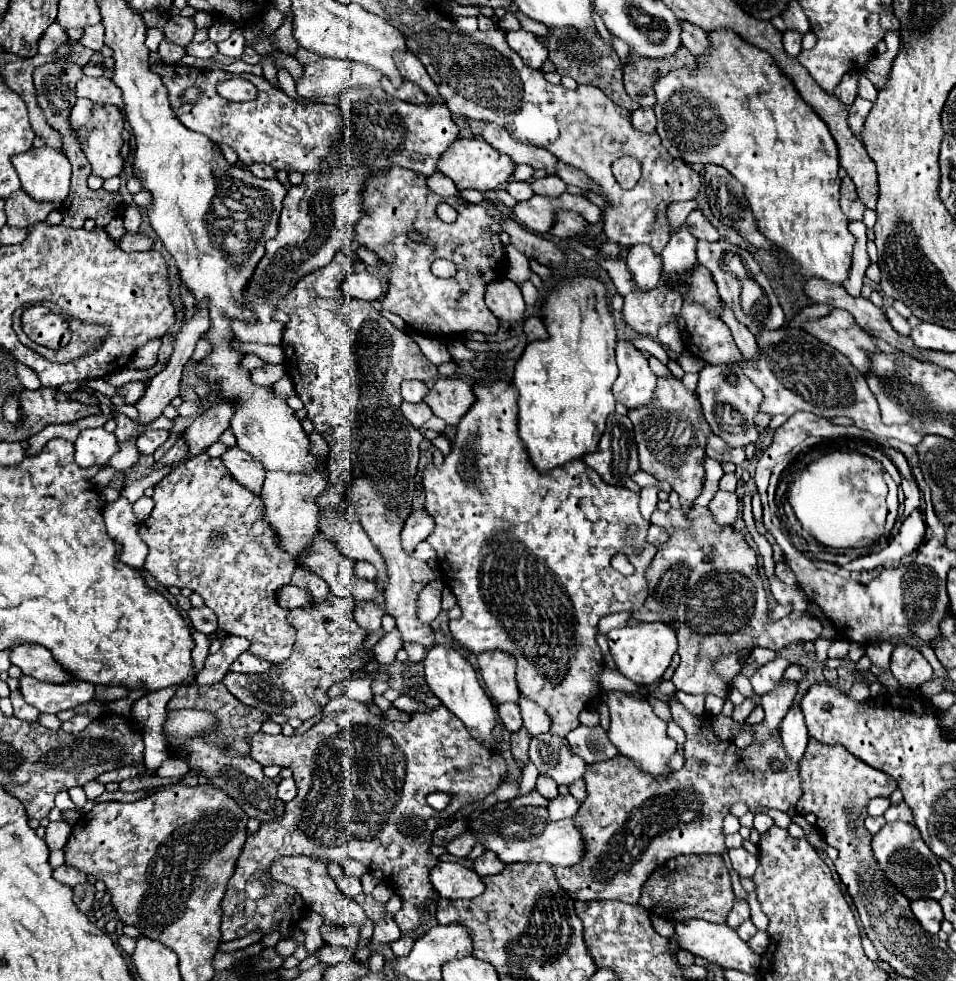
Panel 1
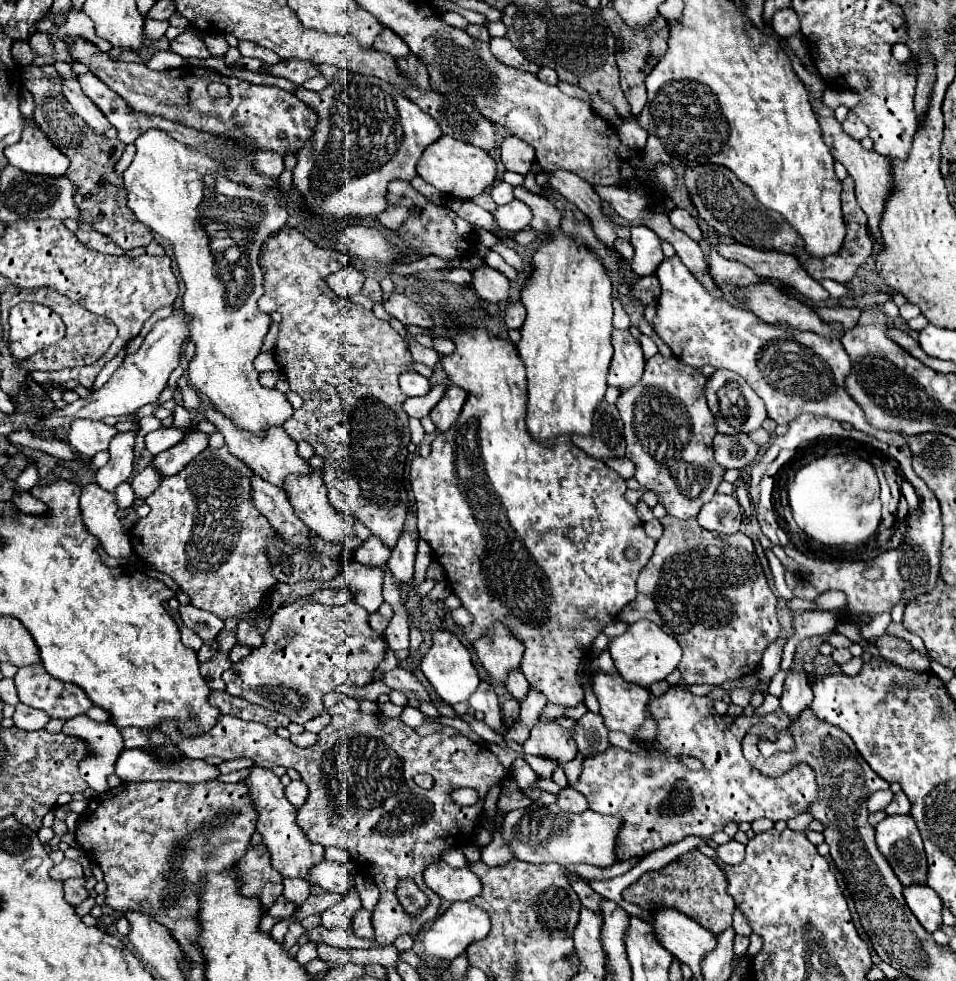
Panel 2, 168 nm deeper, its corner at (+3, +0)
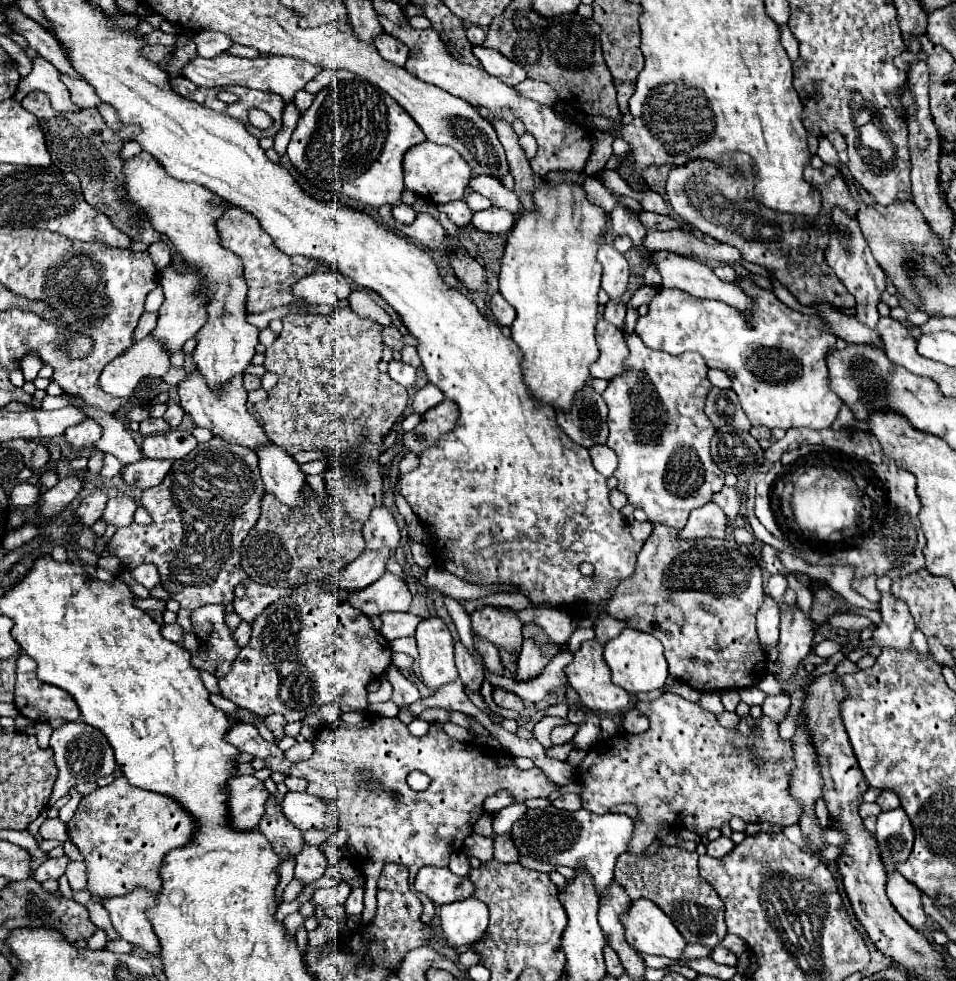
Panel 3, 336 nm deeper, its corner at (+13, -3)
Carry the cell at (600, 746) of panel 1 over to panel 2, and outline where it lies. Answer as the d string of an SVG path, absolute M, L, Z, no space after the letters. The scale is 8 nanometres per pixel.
M586 712L574 728L574 742L584 756L594 756L600 752L606 752L610 746L608 740L608 728L604 726L604 720L600 714Z

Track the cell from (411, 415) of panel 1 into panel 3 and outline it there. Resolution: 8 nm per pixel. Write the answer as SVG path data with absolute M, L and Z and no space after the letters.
M428 383L426 387L422 387L422 389L414 395L412 409L414 409L414 413L422 415L422 413L426 413L428 409L432 409L432 407L440 405L442 401L444 401L442 391L440 391L436 385L430 385L430 383Z

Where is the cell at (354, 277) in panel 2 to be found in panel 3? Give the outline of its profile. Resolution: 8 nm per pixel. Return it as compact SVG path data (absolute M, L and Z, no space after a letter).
M316 271L292 285L292 295L304 305L334 305L350 295L348 281L334 271Z

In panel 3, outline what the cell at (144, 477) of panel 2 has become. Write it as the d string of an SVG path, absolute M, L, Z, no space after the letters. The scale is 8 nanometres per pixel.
M118 495L118 497L108 499L102 519L106 521L106 525L126 527L134 523L134 511L136 511L136 501L128 495Z

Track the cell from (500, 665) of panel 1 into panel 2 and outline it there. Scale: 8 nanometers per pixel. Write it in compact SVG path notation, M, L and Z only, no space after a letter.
M500 626L488 632L490 634L486 638L476 640L472 646L490 678L504 688L510 670L520 666L524 644L516 642L512 634L508 634L508 630L500 630Z

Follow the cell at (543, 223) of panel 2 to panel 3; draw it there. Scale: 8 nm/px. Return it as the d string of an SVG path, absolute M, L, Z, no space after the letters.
M472 175L468 181L468 189L488 197L494 207L502 207L514 215L520 215L520 199L514 191L508 191L498 179L486 175Z

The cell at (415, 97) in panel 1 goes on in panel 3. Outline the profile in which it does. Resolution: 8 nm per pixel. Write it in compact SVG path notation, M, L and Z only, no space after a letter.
M380 33L380 35L374 39L374 45L376 45L378 53L380 53L386 61L404 67L410 51L408 51L408 47L406 47L400 39L396 39L396 37L388 35L388 33Z

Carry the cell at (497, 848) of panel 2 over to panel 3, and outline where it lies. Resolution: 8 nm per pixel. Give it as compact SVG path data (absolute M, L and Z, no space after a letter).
M506 833L506 835L498 835L494 839L494 859L500 861L500 863L516 863L518 861L518 849L512 841L512 835Z

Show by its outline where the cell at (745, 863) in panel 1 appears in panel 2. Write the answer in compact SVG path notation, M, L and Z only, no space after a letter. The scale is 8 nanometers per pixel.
M730 840L728 844L718 846L718 856L722 858L722 862L736 866L736 864L740 864L740 862L744 860L744 856L746 856L744 844L740 844L740 842L736 842L736 840Z

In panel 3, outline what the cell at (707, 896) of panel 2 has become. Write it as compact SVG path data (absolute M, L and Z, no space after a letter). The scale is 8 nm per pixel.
M662 845L654 855L622 853L616 861L614 881L618 881L632 901L646 897L654 901L676 925L688 943L698 943L714 949L726 935L724 909L718 893L698 873L698 853L688 853L678 847Z

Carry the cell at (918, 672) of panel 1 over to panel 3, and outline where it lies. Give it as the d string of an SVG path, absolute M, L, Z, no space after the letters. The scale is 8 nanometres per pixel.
M880 593L880 613L882 623L874 631L878 647L896 647L910 649L914 633L914 617L908 611L908 605L892 593Z

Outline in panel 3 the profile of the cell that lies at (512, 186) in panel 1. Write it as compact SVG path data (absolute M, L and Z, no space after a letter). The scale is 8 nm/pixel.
M466 193L466 203L472 211L484 211L484 209L492 207L490 201L486 201L486 197L482 197L480 193Z

